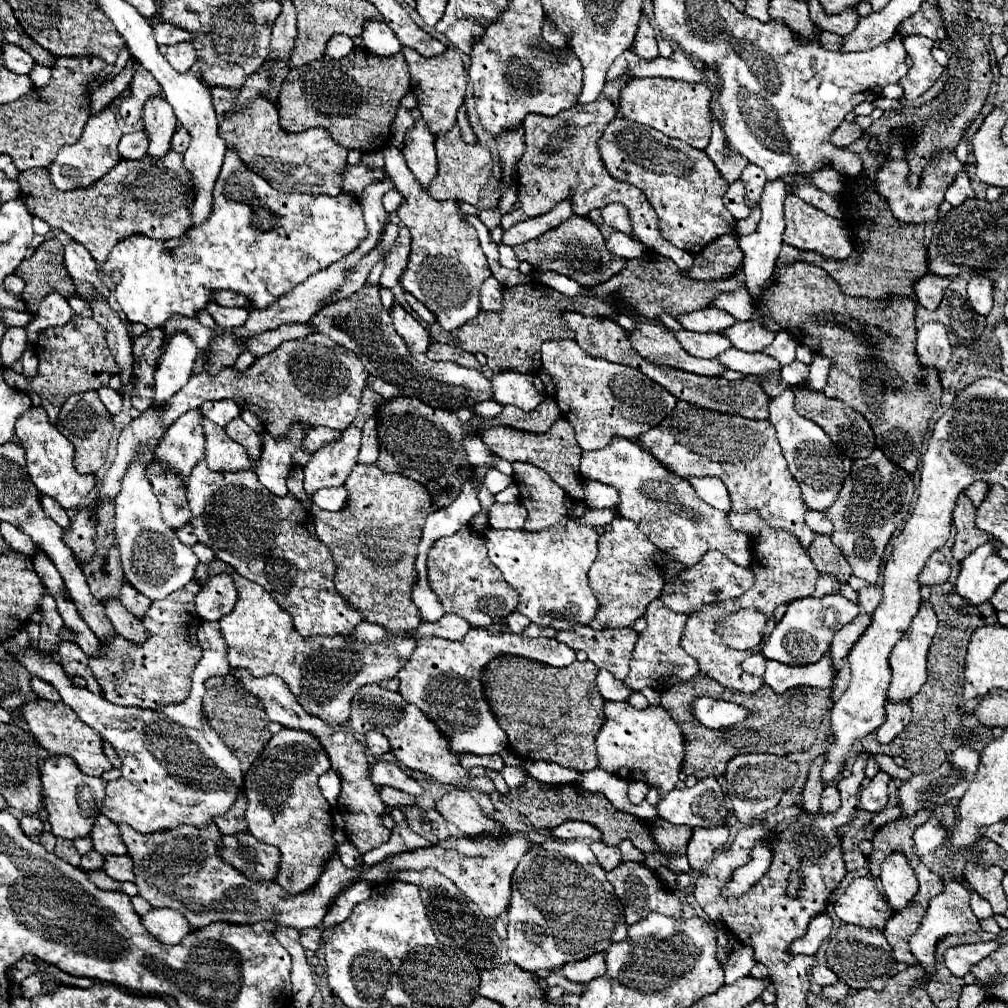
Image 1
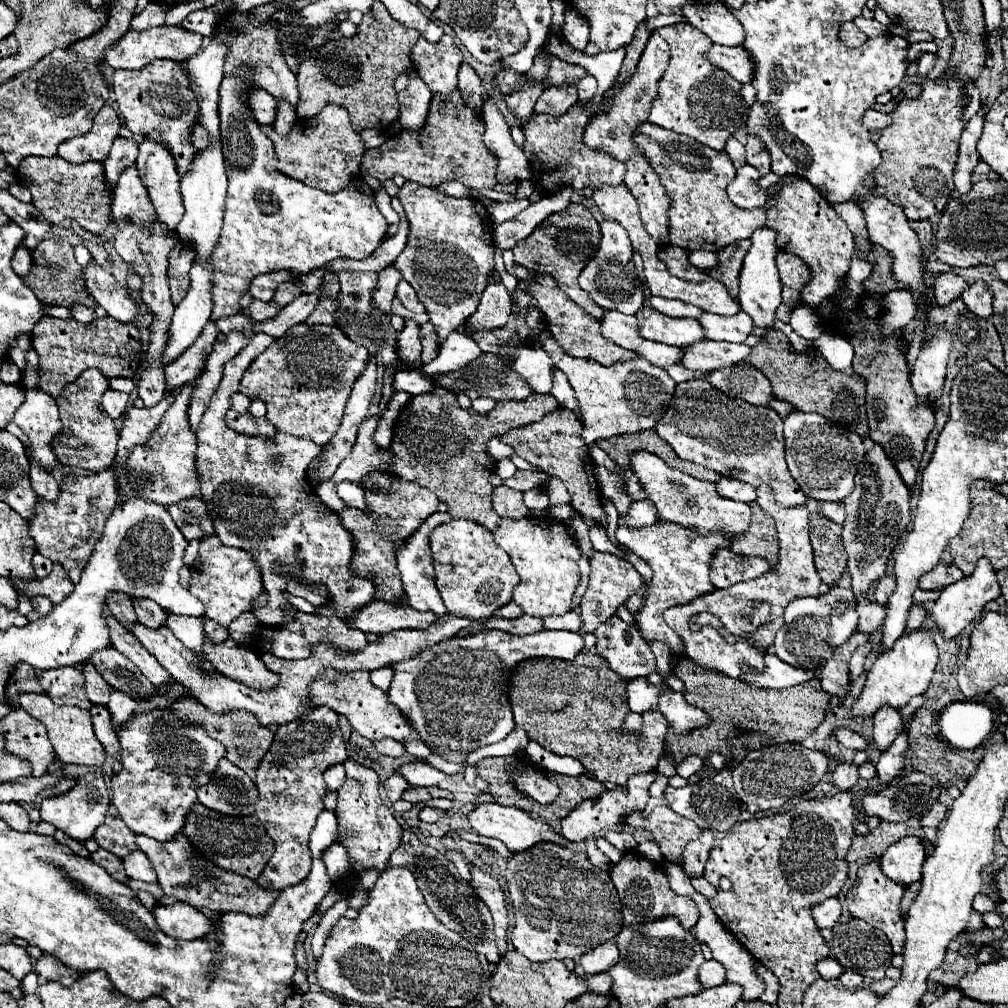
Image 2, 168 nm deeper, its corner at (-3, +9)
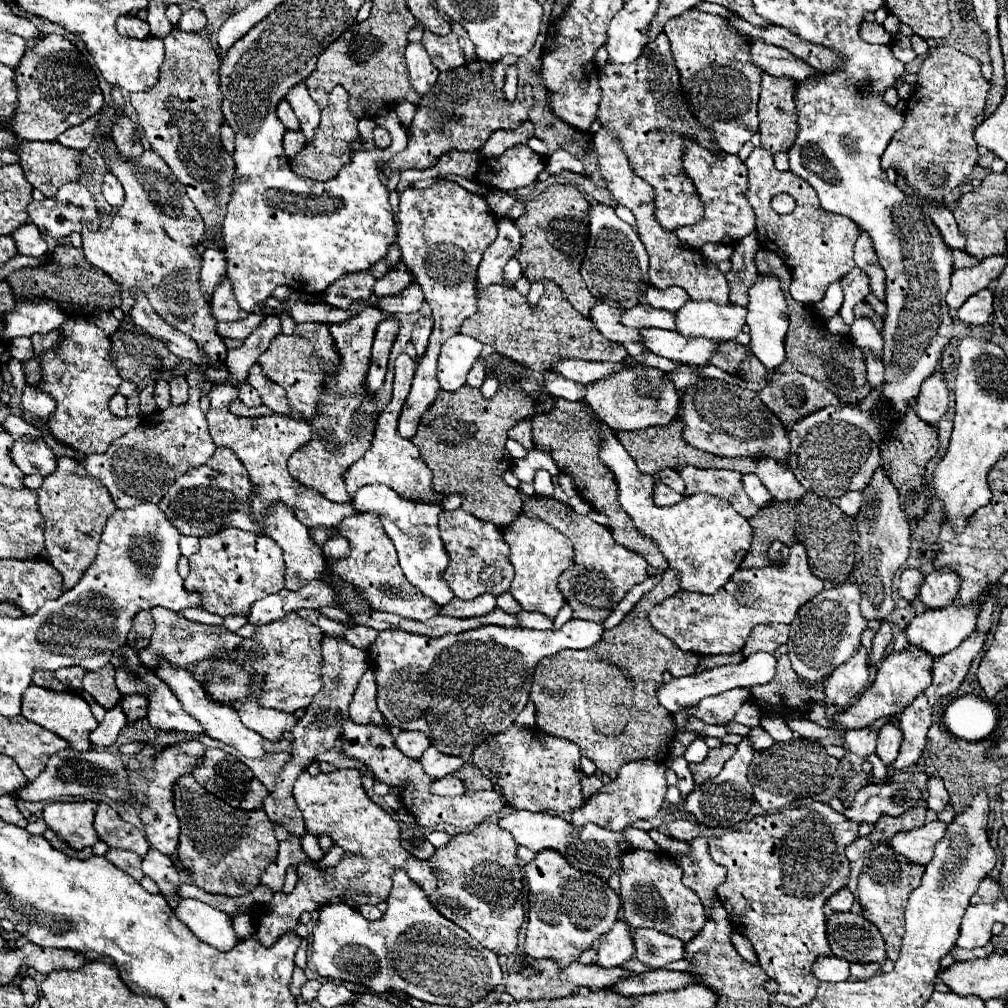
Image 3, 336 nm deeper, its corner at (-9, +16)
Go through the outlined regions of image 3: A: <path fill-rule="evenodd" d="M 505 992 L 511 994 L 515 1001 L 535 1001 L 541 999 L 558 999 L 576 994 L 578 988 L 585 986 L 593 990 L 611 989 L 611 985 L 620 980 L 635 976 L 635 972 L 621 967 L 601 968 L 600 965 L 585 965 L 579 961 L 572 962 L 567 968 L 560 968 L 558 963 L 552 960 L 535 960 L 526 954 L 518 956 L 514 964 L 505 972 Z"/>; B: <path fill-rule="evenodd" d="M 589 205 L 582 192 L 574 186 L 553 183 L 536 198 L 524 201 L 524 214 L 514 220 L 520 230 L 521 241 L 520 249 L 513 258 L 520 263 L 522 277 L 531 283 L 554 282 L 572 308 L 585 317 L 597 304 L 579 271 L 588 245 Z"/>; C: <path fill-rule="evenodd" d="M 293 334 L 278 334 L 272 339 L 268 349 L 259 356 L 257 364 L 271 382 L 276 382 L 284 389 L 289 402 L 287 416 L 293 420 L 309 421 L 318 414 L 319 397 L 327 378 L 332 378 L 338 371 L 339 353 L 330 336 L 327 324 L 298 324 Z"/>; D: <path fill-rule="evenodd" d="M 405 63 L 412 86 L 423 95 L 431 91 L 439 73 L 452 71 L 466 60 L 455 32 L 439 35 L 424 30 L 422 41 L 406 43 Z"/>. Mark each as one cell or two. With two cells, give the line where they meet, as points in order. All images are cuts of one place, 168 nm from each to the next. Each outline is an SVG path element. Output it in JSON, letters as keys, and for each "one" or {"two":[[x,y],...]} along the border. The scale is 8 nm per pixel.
{"A":"one","B":"one","C":"one","D":{"two":[[422,41],[423,48],[429,55],[431,63],[439,72]]}}

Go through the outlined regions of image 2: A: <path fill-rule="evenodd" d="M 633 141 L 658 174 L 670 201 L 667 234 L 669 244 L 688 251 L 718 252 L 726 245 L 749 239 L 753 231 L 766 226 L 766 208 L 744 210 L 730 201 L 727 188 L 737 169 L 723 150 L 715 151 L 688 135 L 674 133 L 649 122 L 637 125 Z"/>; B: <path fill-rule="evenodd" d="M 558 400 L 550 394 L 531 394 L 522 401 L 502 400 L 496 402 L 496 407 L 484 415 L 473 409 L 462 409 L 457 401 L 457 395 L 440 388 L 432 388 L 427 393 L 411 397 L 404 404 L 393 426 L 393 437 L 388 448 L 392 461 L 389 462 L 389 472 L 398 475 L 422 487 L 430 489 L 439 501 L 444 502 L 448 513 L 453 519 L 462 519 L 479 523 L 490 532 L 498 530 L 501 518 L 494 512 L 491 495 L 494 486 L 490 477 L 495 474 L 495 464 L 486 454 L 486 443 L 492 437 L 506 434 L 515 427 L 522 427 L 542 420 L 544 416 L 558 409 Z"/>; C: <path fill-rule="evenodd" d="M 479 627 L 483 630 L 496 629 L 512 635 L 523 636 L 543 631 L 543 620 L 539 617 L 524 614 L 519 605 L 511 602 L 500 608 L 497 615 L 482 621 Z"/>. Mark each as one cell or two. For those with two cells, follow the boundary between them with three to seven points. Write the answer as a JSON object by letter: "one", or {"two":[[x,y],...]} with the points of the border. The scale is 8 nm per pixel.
{"A":"one","B":"one","C":{"two":[[523,614],[511,619],[497,615]]}}

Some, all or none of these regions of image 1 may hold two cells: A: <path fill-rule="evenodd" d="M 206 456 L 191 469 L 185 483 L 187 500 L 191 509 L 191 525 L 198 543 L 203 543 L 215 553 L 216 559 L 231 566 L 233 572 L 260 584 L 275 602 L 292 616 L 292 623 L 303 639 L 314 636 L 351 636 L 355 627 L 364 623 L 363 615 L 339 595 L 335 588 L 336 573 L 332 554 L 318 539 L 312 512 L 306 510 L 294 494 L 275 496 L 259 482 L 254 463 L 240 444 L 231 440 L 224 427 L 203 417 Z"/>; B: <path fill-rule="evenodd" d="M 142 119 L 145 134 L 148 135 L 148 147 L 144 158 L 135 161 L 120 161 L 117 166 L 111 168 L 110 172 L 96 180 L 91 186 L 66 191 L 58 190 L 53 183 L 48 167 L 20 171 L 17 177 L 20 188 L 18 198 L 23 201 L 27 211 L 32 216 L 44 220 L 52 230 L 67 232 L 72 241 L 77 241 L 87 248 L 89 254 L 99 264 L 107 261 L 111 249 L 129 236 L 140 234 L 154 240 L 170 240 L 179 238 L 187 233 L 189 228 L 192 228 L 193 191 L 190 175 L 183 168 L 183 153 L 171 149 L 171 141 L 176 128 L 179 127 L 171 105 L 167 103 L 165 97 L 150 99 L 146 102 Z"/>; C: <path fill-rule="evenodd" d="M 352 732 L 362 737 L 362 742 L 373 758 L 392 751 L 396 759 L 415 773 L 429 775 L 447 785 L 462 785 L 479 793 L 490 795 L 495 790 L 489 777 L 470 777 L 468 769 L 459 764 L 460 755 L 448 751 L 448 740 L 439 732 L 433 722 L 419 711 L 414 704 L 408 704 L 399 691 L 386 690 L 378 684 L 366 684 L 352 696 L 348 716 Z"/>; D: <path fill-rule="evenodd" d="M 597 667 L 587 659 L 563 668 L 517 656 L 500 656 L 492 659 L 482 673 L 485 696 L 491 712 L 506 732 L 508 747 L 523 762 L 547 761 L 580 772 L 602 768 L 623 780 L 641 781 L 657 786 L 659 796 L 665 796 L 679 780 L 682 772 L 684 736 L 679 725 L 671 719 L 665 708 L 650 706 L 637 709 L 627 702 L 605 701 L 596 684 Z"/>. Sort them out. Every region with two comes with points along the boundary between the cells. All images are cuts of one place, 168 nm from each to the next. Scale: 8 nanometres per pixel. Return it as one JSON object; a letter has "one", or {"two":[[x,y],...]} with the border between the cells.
{"A":{"two":[[205,458],[206,463],[214,471],[253,469]]},"B":{"two":[[171,150],[162,158],[152,158],[149,155],[145,155]]},"C":{"two":[[362,737],[370,730],[378,731],[388,740],[391,750]]},"D":{"two":[[605,701],[603,703],[604,720],[598,729],[594,741],[600,766]]}}

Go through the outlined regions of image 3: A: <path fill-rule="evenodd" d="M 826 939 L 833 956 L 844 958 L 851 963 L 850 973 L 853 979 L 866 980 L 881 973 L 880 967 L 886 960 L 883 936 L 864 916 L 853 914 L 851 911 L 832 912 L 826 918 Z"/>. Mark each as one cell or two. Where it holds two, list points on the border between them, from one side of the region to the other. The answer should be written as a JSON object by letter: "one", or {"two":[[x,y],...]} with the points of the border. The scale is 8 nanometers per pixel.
{"A":{"two":[[851,963],[870,961],[879,961],[881,963]]}}

